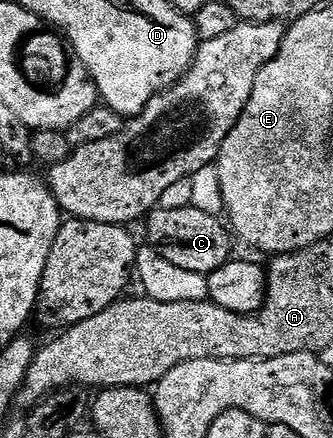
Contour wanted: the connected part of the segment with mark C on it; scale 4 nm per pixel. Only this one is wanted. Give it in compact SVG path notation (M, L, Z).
M157 206L146 217L146 225L148 224L146 244L166 262L179 266L182 270L194 270L194 274L207 276L230 260L228 254L230 232L223 223L220 225L220 222L217 217L191 206L178 210L166 210Z

